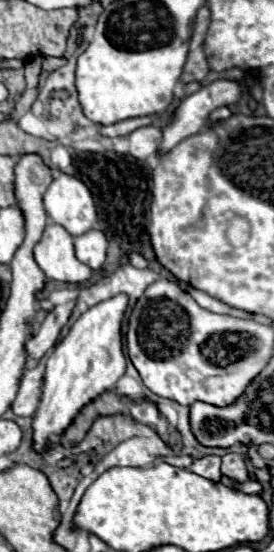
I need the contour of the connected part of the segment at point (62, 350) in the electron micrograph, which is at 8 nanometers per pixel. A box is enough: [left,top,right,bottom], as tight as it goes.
[33,295,127,453]

